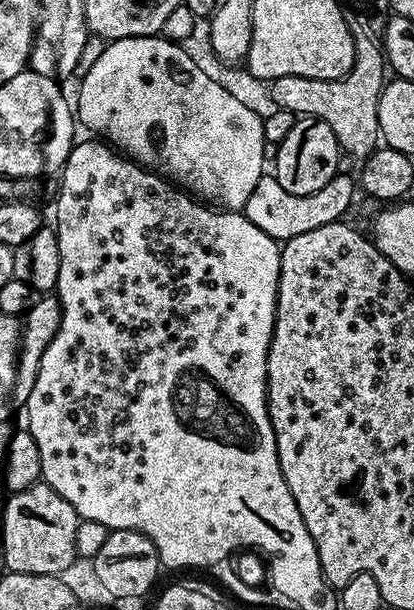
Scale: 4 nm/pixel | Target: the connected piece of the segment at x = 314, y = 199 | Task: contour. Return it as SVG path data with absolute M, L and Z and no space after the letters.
M341 171L318 191L310 195L294 195L280 188L275 176L265 175L258 179L254 191L250 191L250 199L246 199L243 214L254 223L254 227L262 227L266 235L270 235L277 243L294 239L294 235L303 235L306 231L314 231L314 227L326 227L326 223L341 220L344 212L352 205L358 194L358 185L347 171Z

